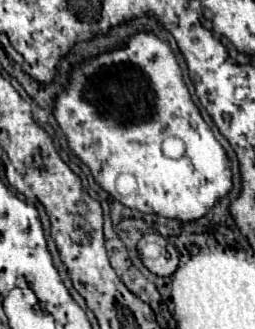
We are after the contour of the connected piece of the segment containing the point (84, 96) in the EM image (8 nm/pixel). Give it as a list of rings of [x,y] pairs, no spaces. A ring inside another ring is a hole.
[[[141,31],[127,39],[119,49],[103,51],[71,65],[67,85],[55,97],[55,121],[63,129],[73,155],[91,169],[95,183],[119,203],[141,213],[197,221],[233,189],[229,155],[193,103],[169,43],[151,31]],[[149,105],[153,105],[153,117],[135,121],[135,117],[149,113]],[[167,137],[183,139],[185,155],[181,159],[163,155],[161,143]],[[119,175],[135,177],[137,189],[131,195],[117,191]]]

